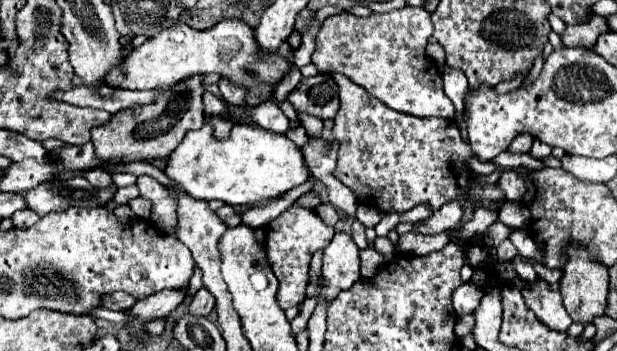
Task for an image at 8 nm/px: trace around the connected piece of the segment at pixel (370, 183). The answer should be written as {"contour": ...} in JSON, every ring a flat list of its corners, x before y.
{"contour":[[343,74,331,76,339,86,341,98,333,126,335,138,341,142,333,176,353,190,358,202,367,202,366,205,379,208,381,212,403,214,417,204,425,204,435,212,443,204,457,200,463,206,463,218,455,228,449,228,447,234,451,242,459,244,461,248,473,244,467,238,453,238,453,232,461,230,461,226,469,222,477,202,503,204,505,194,497,184,471,186,479,174,467,166,473,152,463,142,459,126,447,124,453,120,445,118,417,118,395,112]]}

